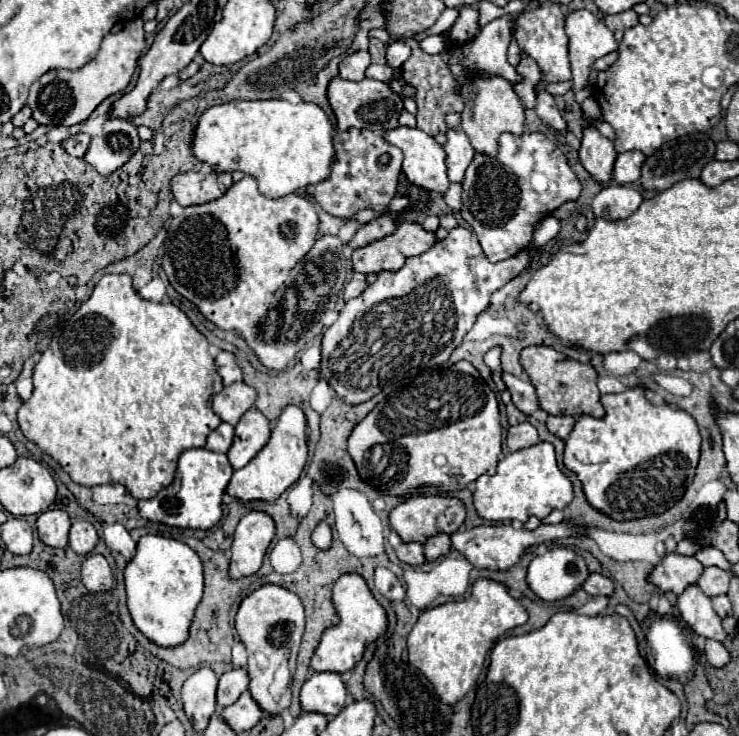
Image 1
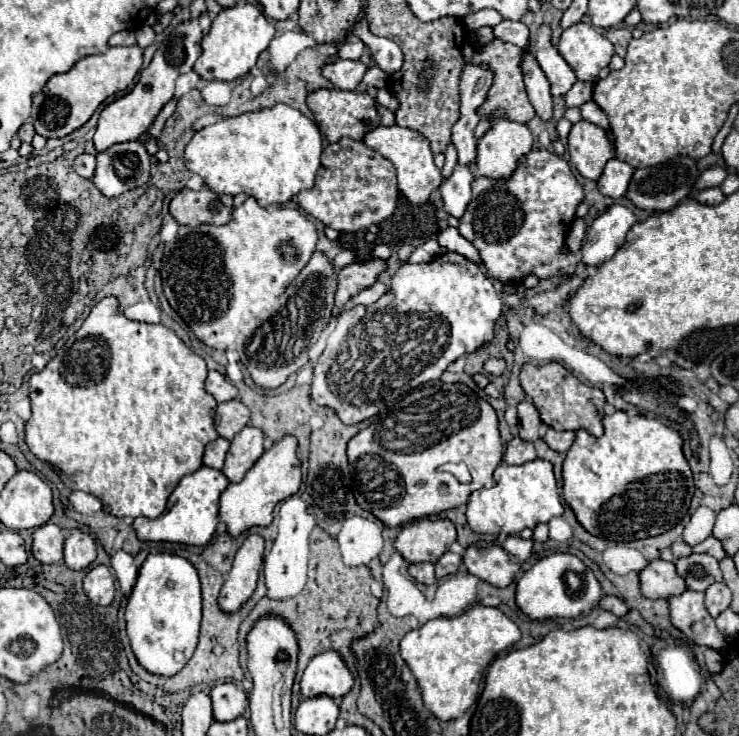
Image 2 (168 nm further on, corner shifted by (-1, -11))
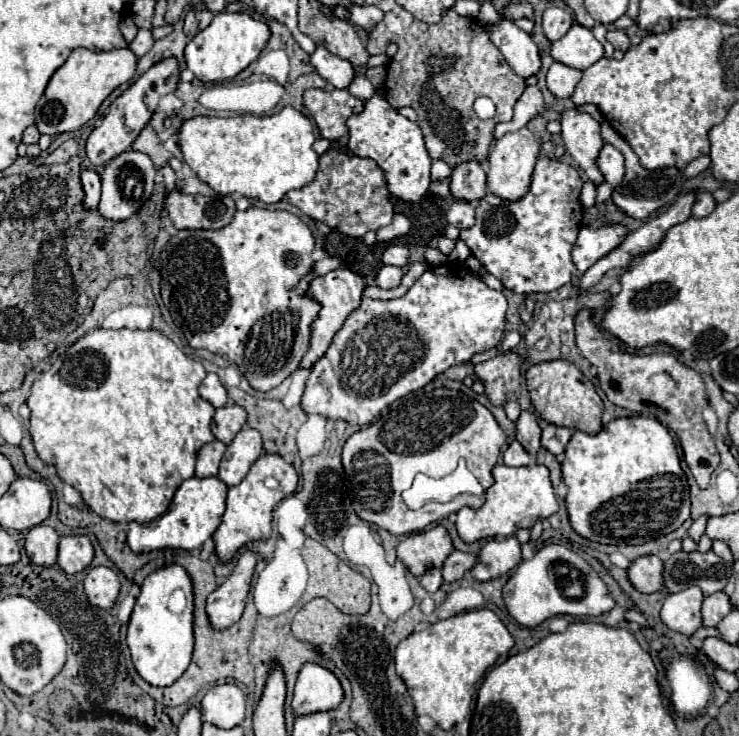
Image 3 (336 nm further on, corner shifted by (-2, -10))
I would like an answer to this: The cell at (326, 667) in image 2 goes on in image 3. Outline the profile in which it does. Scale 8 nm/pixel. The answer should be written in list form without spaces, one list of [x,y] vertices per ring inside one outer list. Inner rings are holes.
[[[305,663],[297,675],[291,711],[293,715],[311,715],[315,711],[333,711],[343,701],[343,689],[337,677],[315,663]]]

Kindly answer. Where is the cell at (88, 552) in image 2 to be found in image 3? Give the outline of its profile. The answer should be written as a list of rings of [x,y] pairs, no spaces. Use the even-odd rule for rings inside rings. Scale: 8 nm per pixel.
[[[85,535],[61,537],[57,565],[65,573],[75,575],[75,573],[83,571],[91,561],[93,561],[93,545],[91,545],[89,537],[85,537]]]

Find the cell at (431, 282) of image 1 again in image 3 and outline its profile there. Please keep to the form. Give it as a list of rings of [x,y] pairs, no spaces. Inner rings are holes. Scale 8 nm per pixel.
[[[463,265],[429,267],[399,299],[381,301],[363,297],[361,307],[347,317],[345,325],[335,333],[327,353],[313,365],[301,399],[301,409],[309,415],[315,413],[329,419],[343,419],[351,425],[367,425],[395,399],[425,387],[435,375],[469,361],[475,353],[495,347],[503,339],[505,311],[505,295],[489,289],[481,277]]]

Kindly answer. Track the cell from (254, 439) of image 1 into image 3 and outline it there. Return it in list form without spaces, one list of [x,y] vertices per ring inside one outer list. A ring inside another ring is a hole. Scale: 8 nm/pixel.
[[[243,427],[237,437],[233,439],[231,445],[227,445],[227,451],[221,459],[219,465],[219,479],[227,485],[239,485],[251,465],[263,455],[263,445],[261,445],[261,435],[259,431],[251,427]]]

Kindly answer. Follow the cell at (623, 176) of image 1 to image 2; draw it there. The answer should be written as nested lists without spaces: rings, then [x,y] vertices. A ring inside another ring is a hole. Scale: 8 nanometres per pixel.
[[[610,160],[604,168],[604,174],[598,180],[598,188],[602,194],[610,198],[622,198],[626,194],[626,188],[630,186],[634,168],[622,160]]]

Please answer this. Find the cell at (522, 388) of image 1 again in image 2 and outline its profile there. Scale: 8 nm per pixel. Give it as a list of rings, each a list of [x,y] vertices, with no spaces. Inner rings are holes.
[[[524,398],[522,402],[516,404],[516,408],[518,408],[518,436],[522,440],[530,440],[530,442],[538,440],[542,420],[540,420],[536,406],[528,398]]]

